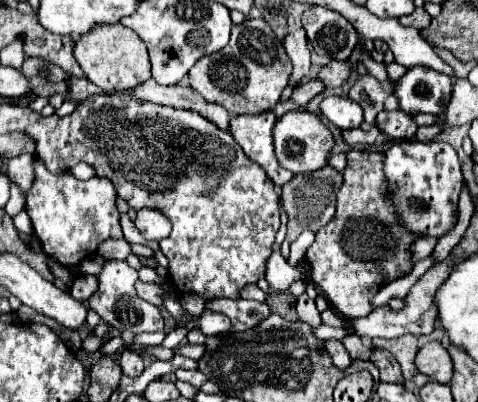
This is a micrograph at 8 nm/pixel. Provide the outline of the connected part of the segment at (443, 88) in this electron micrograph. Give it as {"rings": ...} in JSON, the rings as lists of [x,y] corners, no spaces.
{"rings":[[[414,66],[400,82],[396,82],[394,94],[398,96],[404,112],[440,114],[450,102],[452,80],[426,66]]]}

